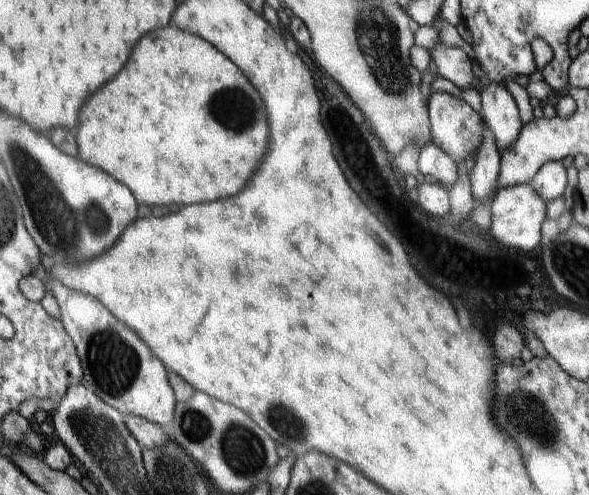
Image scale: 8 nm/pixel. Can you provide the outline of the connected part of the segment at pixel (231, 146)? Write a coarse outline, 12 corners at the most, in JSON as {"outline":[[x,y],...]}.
{"outline":[[174,24],[78,112],[137,204],[214,202],[268,144],[250,80]]}

